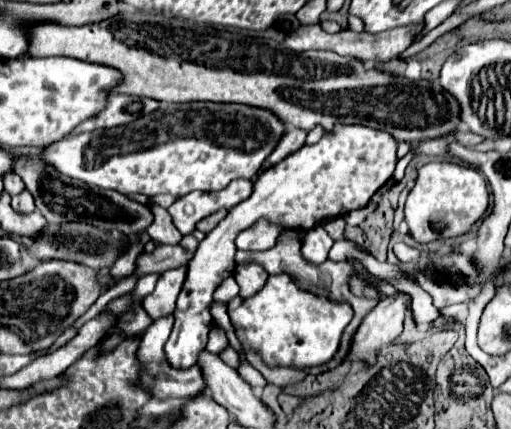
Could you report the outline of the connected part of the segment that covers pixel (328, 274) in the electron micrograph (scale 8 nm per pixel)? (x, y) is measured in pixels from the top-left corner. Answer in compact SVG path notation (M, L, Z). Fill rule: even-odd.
M287 228L287 232L282 232L281 236L279 236L279 240L277 240L277 246L273 246L273 248L267 250L267 252L257 252L257 254L237 252L235 258L237 258L237 262L247 262L247 258L249 258L249 260L255 260L255 262L259 262L269 274L287 274L287 276L289 276L289 278L291 278L301 290L309 290L309 292L311 292L313 286L319 286L319 288L325 290L325 294L327 294L329 300L333 300L333 302L345 302L345 304L349 304L349 306L353 308L353 320L349 322L349 326L345 328L345 332L343 332L343 336L341 336L341 344L339 344L337 356L333 356L329 364L323 364L323 366L313 368L313 374L319 374L319 372L331 370L331 368L339 366L339 364L345 360L347 350L349 350L351 336L355 334L357 326L361 324L361 318L363 318L369 310L373 310L373 308L383 300L383 294L381 294L377 300L371 300L371 298L355 296L355 294L351 292L351 288L349 288L349 280L355 276L355 268L353 268L351 262L331 262L331 260L327 260L327 262L323 262L323 264L307 262L307 260L301 256L298 231L295 229Z

